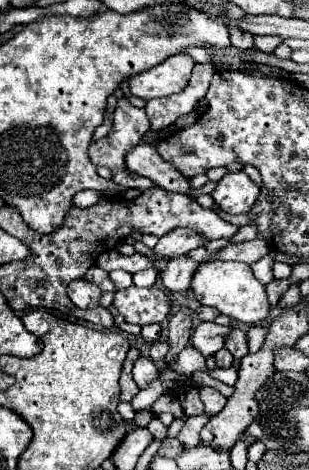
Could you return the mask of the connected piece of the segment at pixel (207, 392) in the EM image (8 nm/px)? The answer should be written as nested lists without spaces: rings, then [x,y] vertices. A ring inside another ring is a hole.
[[[199,387],[199,395],[201,395],[201,401],[205,403],[205,413],[209,415],[217,415],[227,403],[227,399],[213,387]]]

